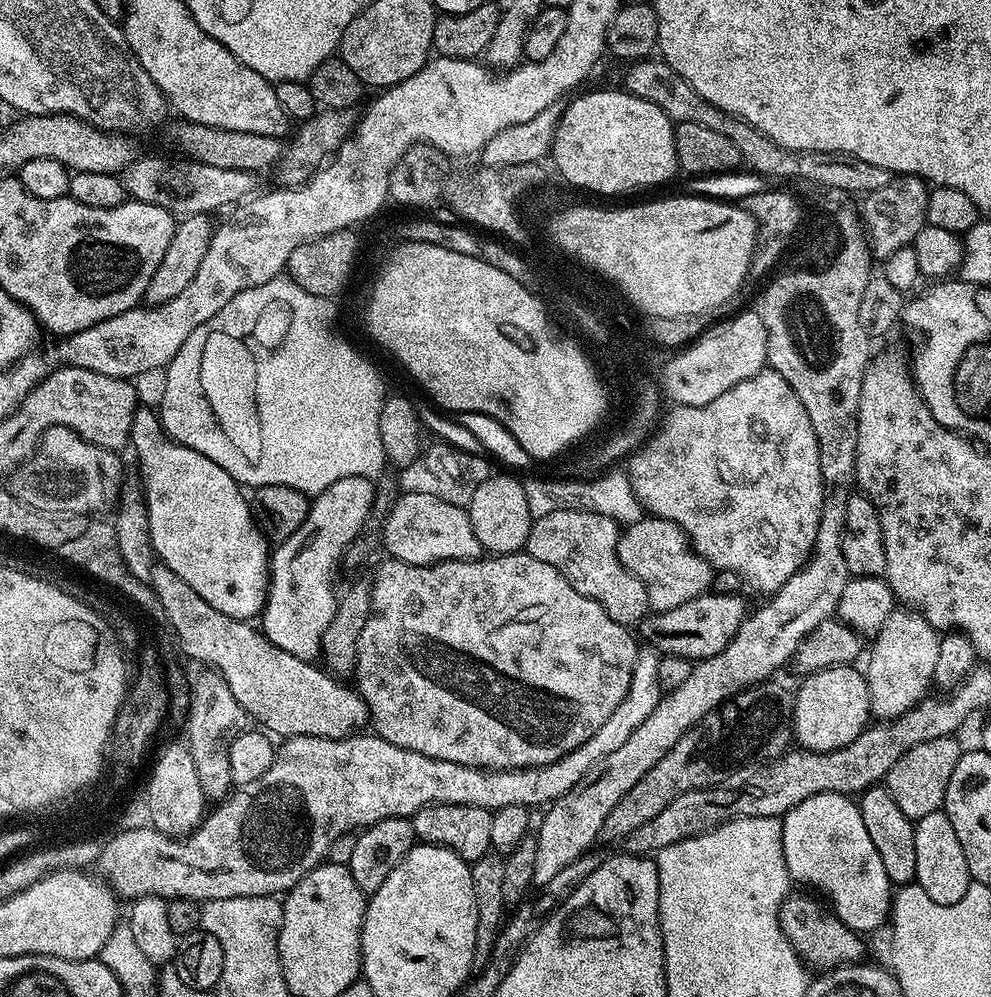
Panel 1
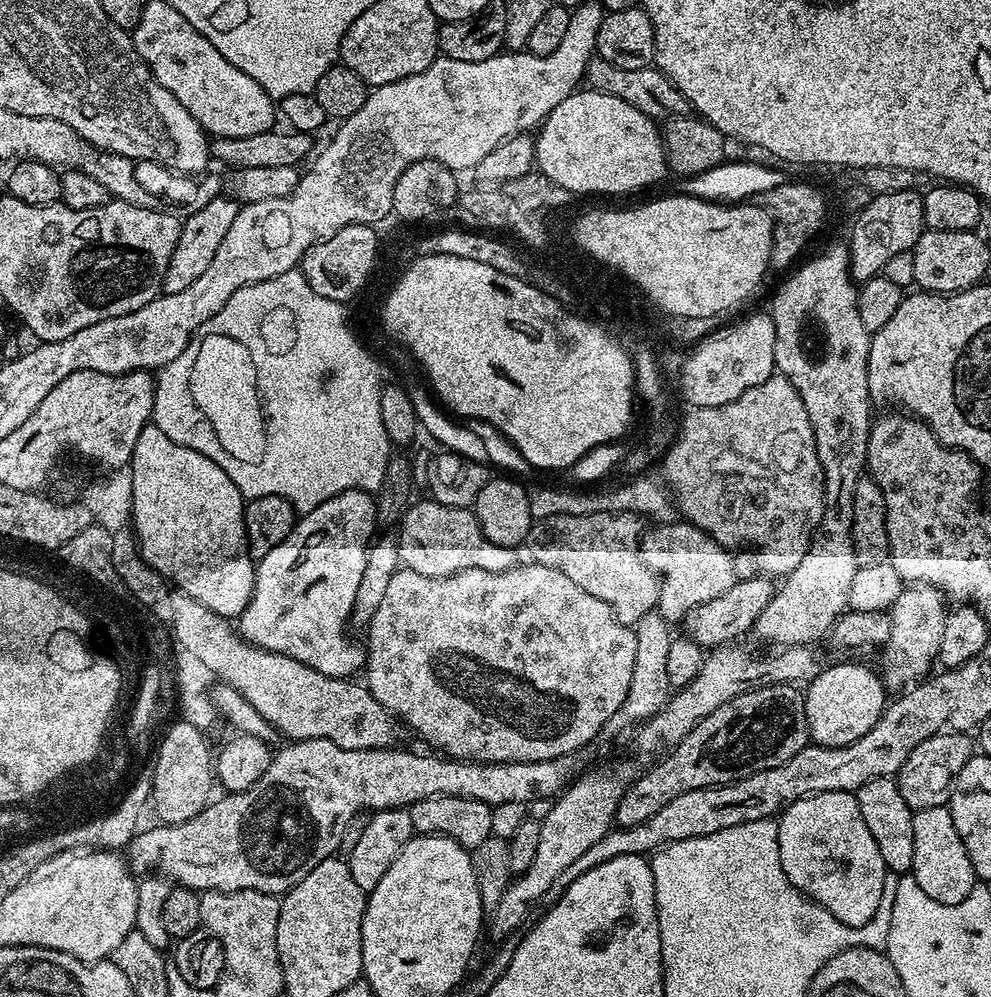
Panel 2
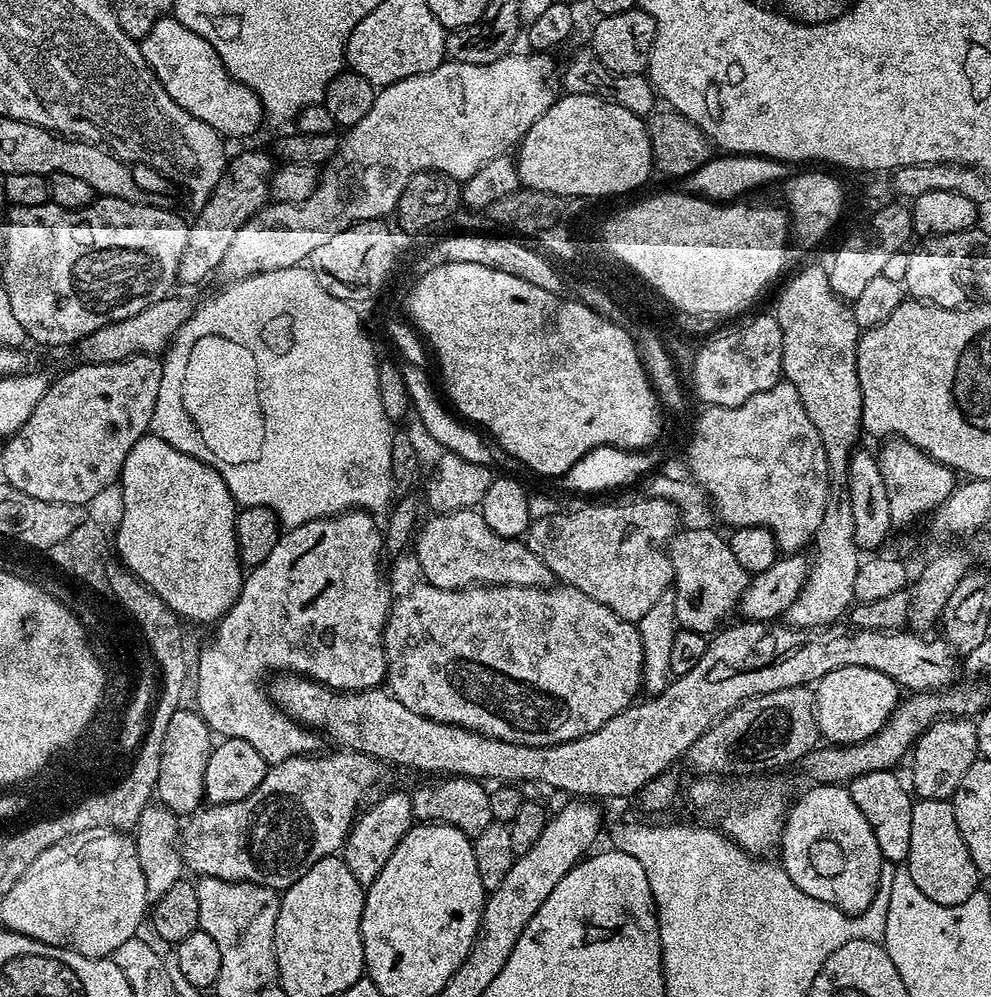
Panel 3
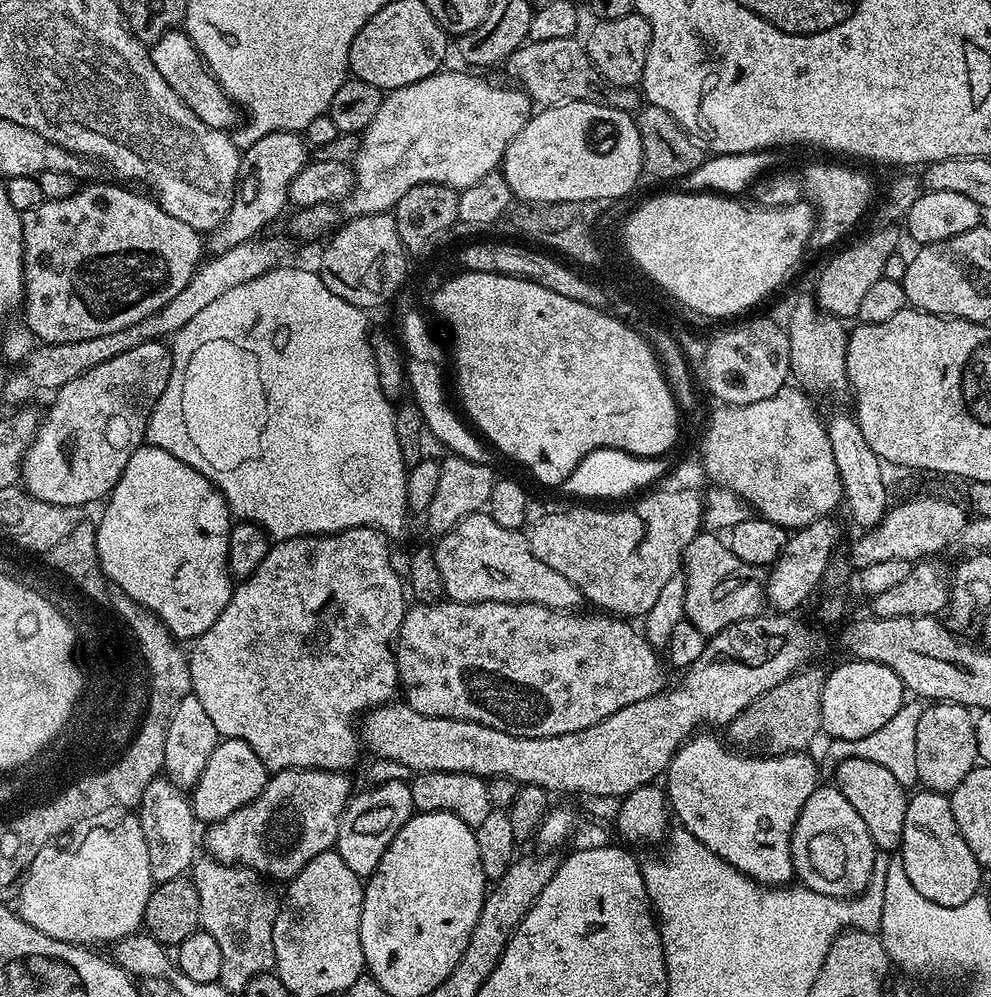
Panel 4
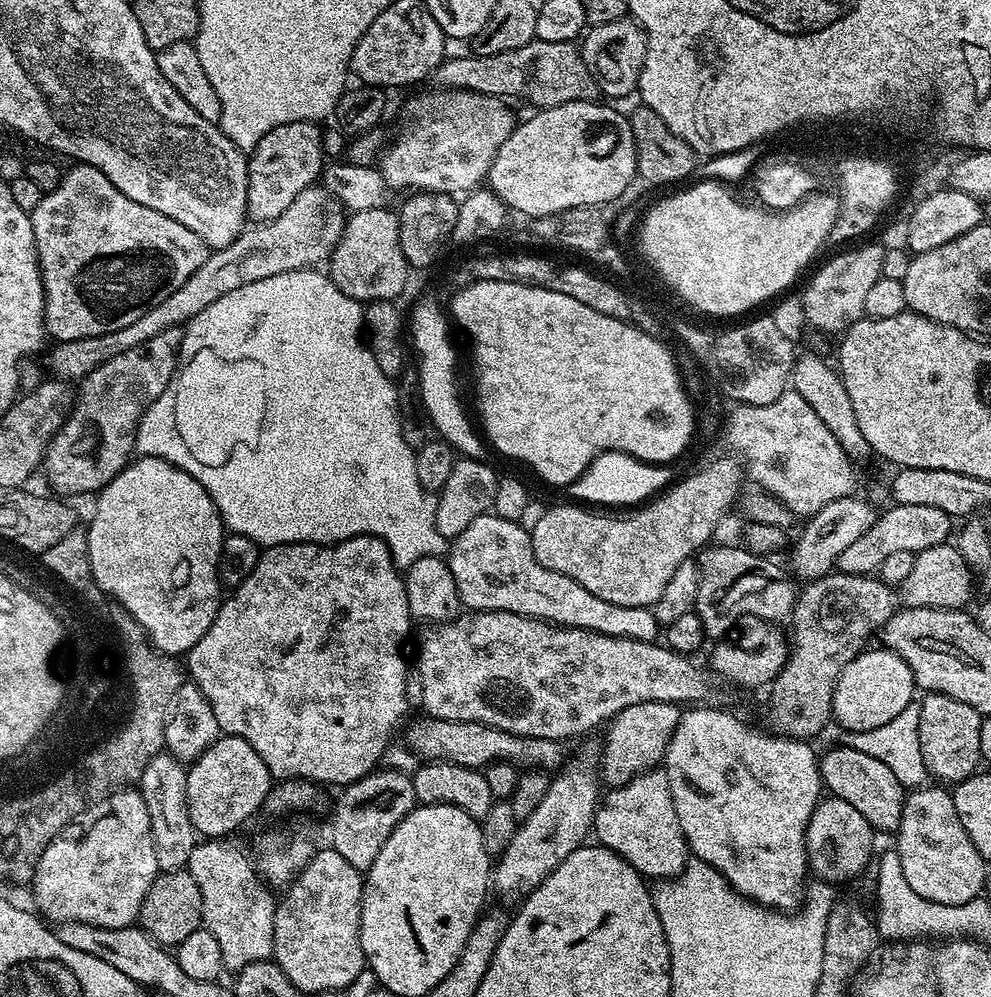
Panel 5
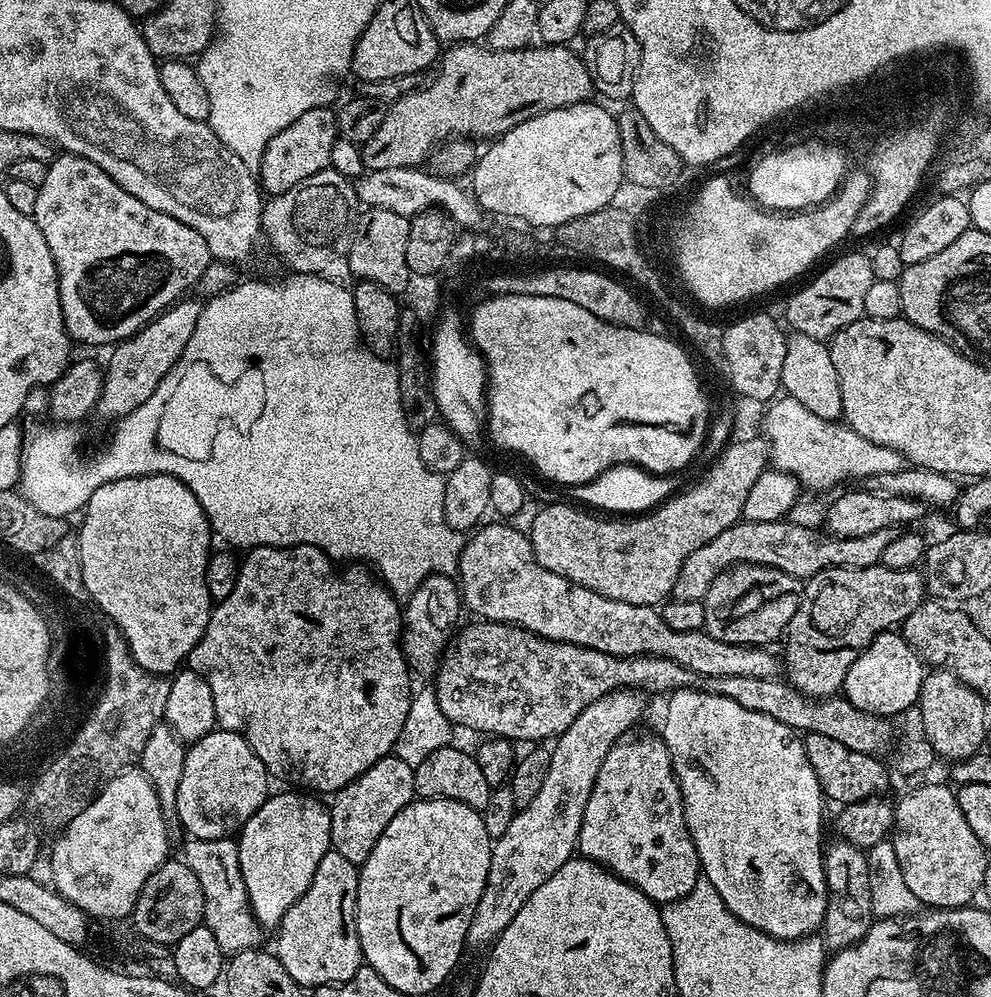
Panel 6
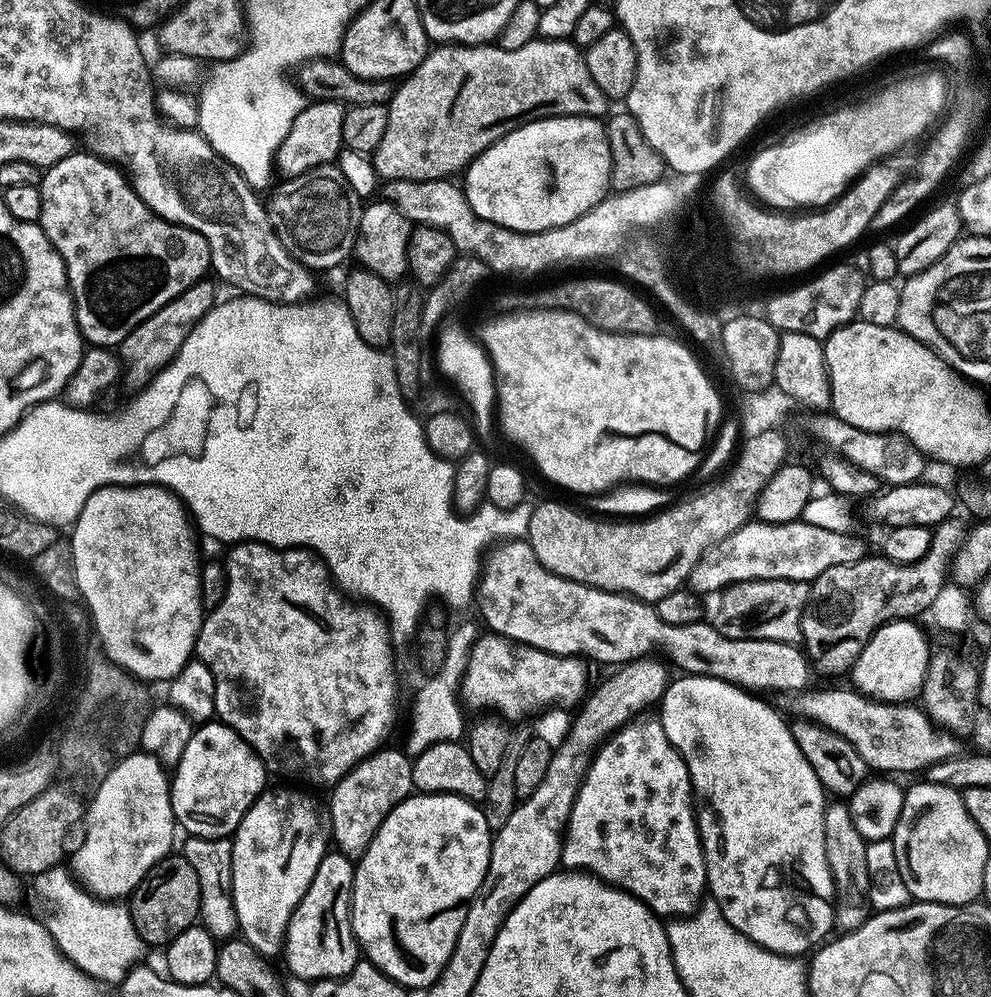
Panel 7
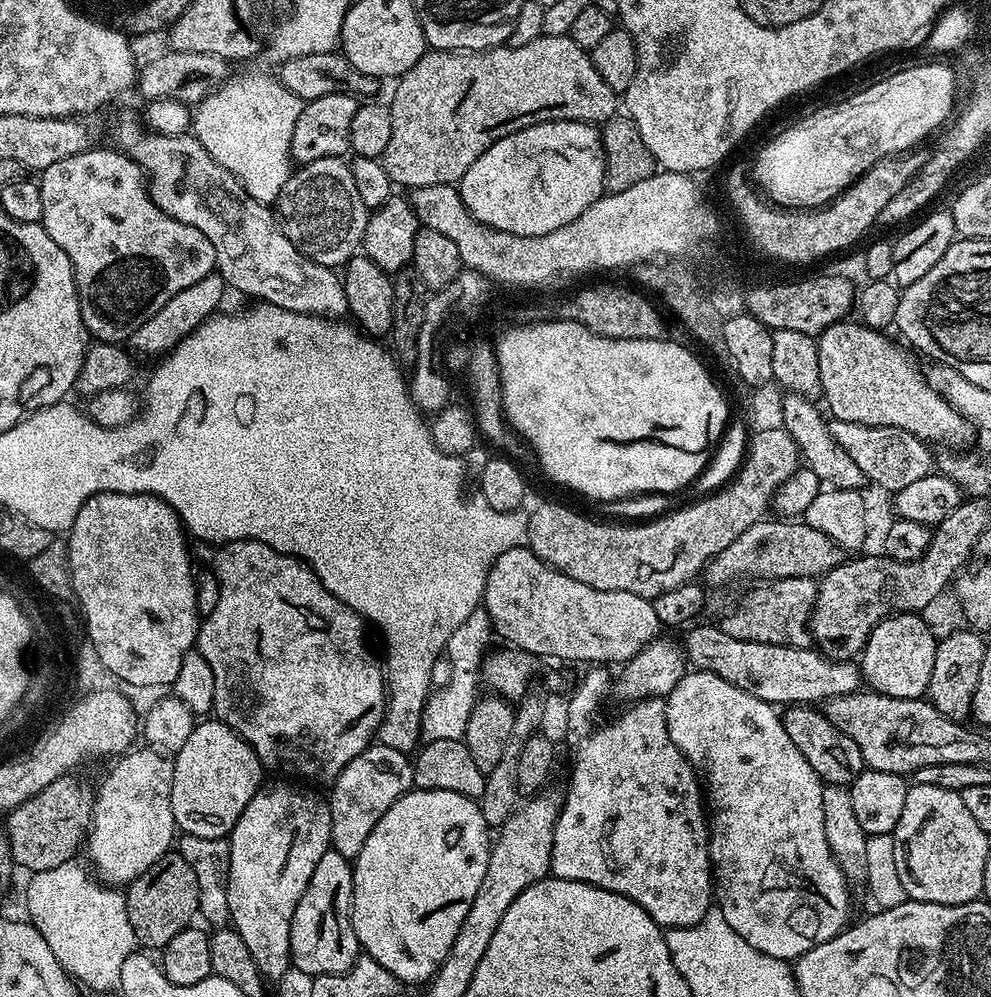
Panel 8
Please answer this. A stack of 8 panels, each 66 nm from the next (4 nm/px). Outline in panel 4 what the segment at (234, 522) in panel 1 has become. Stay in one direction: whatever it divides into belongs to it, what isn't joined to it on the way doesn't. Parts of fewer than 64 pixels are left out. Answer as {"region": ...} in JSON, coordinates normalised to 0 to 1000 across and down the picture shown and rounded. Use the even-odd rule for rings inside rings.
{"region":[[[146,443],[131,455],[131,463],[127,463],[127,471],[123,471],[123,479],[105,508],[97,526],[99,560],[105,579],[132,602],[151,611],[179,643],[194,644],[212,632],[220,624],[220,616],[228,612],[236,589],[236,579],[230,572],[230,541],[236,519],[221,489],[196,467],[188,467],[176,455],[168,455],[168,451]]]}

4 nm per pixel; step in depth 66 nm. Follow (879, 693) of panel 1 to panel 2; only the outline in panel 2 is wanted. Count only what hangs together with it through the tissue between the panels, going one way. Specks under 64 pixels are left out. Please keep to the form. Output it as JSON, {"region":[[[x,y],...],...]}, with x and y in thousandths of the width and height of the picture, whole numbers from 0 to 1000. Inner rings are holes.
{"region":[[[926,585],[915,587],[900,606],[898,640],[891,649],[892,674],[890,681],[893,687],[903,692],[919,687],[923,682],[937,677],[940,666],[943,667],[949,657],[954,619],[956,618],[955,600],[941,586]]]}

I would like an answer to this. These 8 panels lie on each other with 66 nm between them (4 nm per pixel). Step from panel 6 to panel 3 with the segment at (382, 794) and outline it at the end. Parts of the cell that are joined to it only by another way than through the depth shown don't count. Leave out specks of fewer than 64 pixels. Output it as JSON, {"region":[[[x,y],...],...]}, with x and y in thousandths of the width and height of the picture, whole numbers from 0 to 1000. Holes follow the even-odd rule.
{"region":[[[411,793],[392,794],[369,810],[356,821],[355,831],[345,852],[345,861],[349,869],[353,869],[353,877],[357,877],[357,881],[368,889],[375,887],[377,881],[385,877],[385,869],[390,869],[390,865],[394,865],[394,857],[398,857],[398,849],[402,849],[402,845],[406,845],[406,841],[418,828],[416,800]]]}

